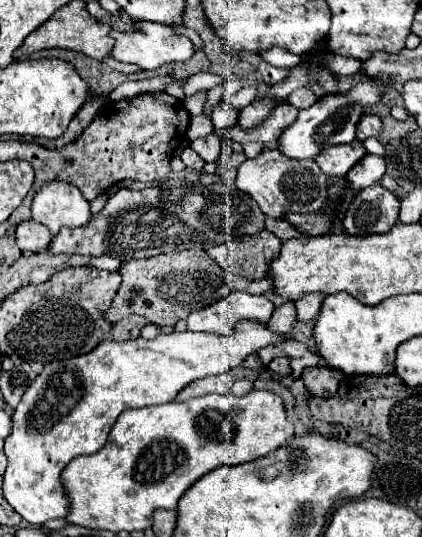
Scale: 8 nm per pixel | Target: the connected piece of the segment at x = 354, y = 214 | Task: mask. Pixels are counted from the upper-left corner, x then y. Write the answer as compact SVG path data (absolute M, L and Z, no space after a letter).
M373 186L355 194L341 224L351 236L385 234L397 224L397 214L399 198L383 186Z

